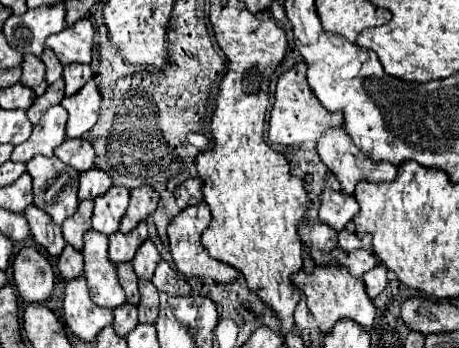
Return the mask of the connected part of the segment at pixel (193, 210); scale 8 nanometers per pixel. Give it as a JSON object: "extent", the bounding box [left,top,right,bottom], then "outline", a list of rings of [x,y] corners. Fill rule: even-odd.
{"extent":[168,201,238,283],"outline":[[[204,201],[194,205],[194,207],[186,207],[184,211],[180,211],[172,219],[172,223],[168,225],[168,239],[170,239],[170,251],[172,251],[172,259],[176,263],[176,269],[180,273],[184,273],[186,277],[212,279],[214,283],[232,283],[238,277],[238,271],[226,263],[214,261],[200,243],[200,235],[208,225],[210,225],[210,209]]]}

